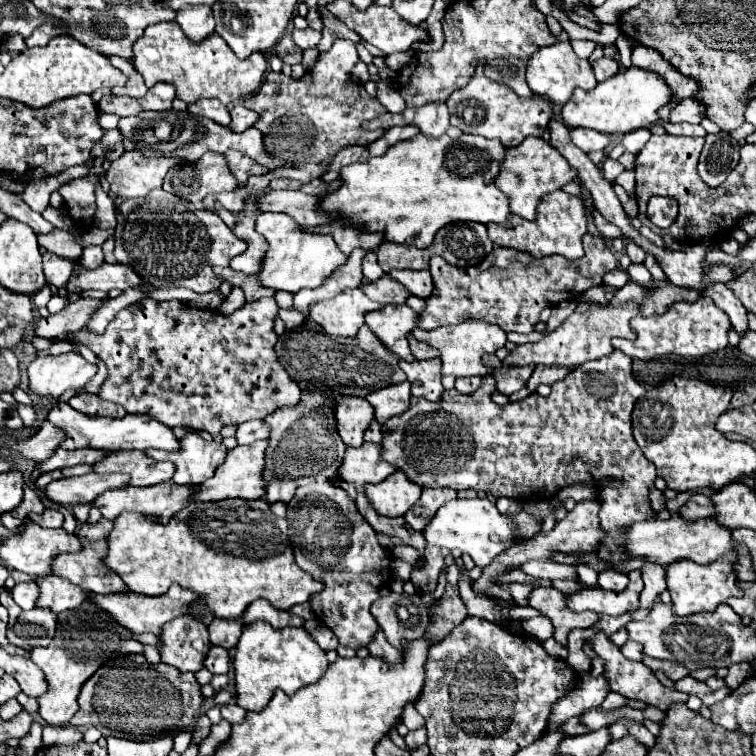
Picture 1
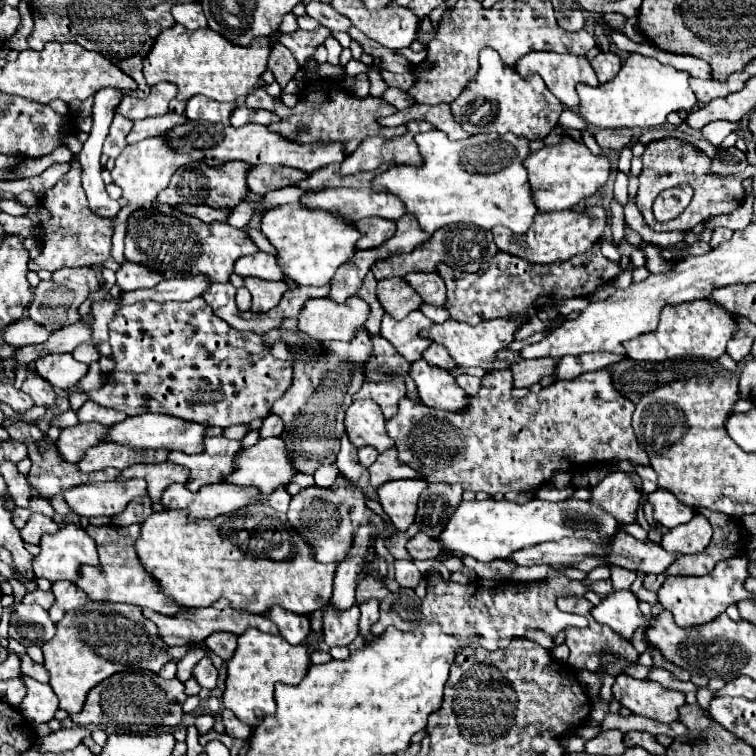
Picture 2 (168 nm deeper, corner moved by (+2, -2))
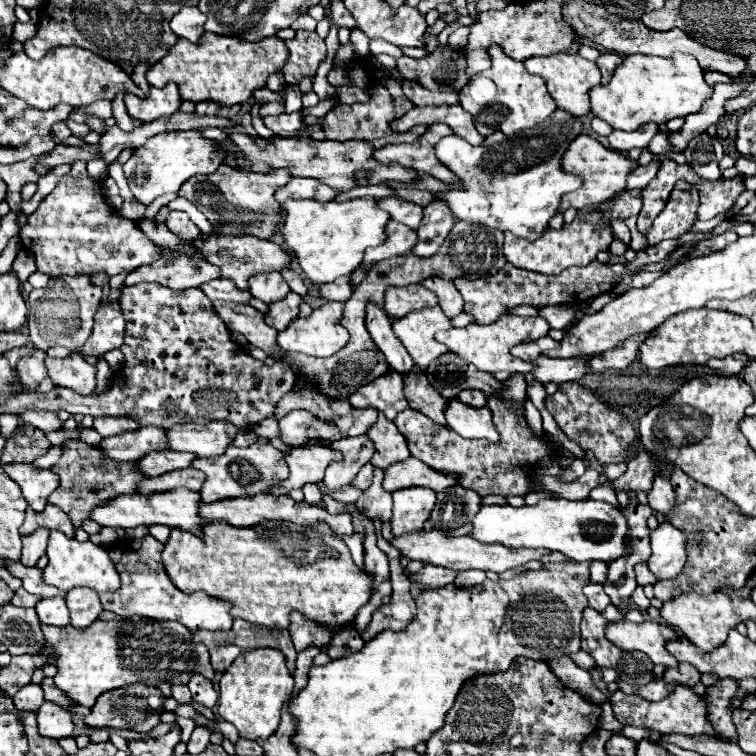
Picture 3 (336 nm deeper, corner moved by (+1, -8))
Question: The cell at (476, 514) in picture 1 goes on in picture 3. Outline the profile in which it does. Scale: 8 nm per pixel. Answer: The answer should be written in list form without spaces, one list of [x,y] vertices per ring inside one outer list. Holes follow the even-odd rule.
[[[550,498],[540,500],[534,506],[523,505],[512,508],[504,506],[482,506],[472,522],[474,530],[472,536],[486,544],[506,544],[512,548],[528,546],[528,548],[546,548],[552,552],[560,552],[574,562],[614,562],[626,554],[630,554],[630,540],[628,540],[628,522],[620,508],[614,508],[608,502],[600,500],[564,500],[564,498]]]

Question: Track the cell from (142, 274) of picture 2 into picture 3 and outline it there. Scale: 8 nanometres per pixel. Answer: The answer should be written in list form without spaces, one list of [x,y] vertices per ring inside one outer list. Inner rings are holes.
[[[180,256],[180,258],[172,258],[172,262],[164,262],[162,258],[160,262],[140,266],[128,274],[124,284],[134,286],[138,282],[160,282],[162,286],[168,286],[172,290],[186,290],[186,288],[202,286],[216,278],[222,278],[218,266],[212,266],[206,260]]]

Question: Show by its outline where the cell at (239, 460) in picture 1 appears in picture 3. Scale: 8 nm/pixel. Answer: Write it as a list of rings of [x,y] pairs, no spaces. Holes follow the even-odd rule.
[[[306,444],[306,446],[292,446],[292,452],[286,454],[286,462],[290,468],[290,478],[282,484],[274,486],[272,492],[276,496],[290,494],[290,490],[302,488],[308,482],[322,482],[324,470],[332,462],[340,462],[342,454],[338,450],[332,450],[324,444]]]

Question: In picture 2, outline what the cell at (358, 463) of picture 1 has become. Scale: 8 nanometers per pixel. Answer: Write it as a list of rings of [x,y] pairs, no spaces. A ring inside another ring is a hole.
[[[389,448],[387,452],[381,452],[377,462],[369,466],[371,474],[371,486],[379,488],[385,482],[401,480],[401,478],[421,478],[419,472],[415,472],[411,466],[397,460],[397,450]]]

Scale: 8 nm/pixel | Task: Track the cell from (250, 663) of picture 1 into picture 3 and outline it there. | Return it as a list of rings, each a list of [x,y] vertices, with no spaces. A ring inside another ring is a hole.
[[[258,648],[242,652],[218,682],[218,714],[236,726],[240,738],[266,740],[280,724],[280,710],[292,696],[294,678],[286,668],[286,658],[280,650]]]

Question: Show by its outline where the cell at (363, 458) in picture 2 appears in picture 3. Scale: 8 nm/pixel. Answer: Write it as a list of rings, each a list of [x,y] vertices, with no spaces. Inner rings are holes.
[[[366,464],[366,466],[356,474],[356,478],[352,480],[352,486],[358,488],[358,490],[366,490],[366,488],[370,486],[372,472],[374,472],[374,466],[372,466],[372,464]]]

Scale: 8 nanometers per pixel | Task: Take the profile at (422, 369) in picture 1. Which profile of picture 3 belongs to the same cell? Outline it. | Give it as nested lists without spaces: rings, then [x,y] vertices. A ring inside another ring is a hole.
[[[458,398],[450,400],[446,410],[446,420],[452,430],[456,430],[462,438],[470,440],[488,440],[500,442],[500,434],[492,424],[492,412],[484,408],[470,408],[462,404]]]

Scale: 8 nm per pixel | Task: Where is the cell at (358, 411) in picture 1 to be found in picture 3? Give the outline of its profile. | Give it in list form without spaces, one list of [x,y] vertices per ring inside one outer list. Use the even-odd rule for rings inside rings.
[[[378,414],[378,422],[370,428],[368,436],[376,444],[376,454],[372,458],[372,466],[376,468],[386,470],[388,466],[402,462],[410,456],[406,438],[400,434],[392,420],[384,418],[384,414]]]

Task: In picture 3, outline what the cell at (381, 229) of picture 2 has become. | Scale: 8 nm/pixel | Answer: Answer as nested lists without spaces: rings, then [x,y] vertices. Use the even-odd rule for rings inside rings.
[[[394,220],[388,222],[386,230],[388,230],[388,240],[382,246],[366,250],[366,256],[364,256],[366,266],[374,266],[376,262],[386,260],[386,258],[404,256],[412,250],[412,246],[416,246],[416,230],[404,224],[398,224]]]

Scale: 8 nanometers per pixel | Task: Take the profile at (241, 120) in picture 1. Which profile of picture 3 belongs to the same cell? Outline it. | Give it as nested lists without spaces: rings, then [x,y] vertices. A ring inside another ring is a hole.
[[[294,112],[294,114],[280,114],[280,116],[266,116],[264,124],[276,134],[276,136],[290,136],[298,130],[302,130],[304,124],[304,116],[302,112]]]

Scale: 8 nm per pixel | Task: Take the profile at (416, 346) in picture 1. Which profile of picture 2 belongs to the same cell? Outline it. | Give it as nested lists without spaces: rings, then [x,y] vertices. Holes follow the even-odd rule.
[[[435,342],[423,352],[423,358],[425,358],[429,364],[439,366],[439,368],[443,368],[443,370],[455,368],[455,362],[453,362],[453,358],[447,354],[447,350],[445,350],[441,344],[435,344]]]

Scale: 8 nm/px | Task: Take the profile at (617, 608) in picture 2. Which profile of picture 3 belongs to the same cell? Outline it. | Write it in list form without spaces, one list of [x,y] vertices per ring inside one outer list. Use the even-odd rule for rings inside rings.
[[[618,620],[608,624],[606,636],[622,650],[638,650],[650,656],[654,664],[664,664],[666,668],[676,668],[678,660],[666,650],[666,644],[674,638],[682,638],[674,628],[660,622],[634,624],[630,620]]]

